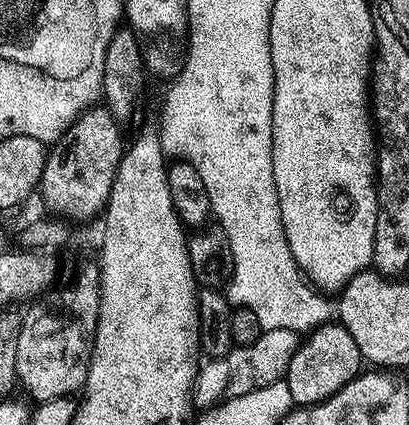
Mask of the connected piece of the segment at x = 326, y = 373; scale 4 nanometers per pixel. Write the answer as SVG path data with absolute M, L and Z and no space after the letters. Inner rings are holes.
M317 325L309 333L312 334L305 336L294 351L294 359L290 359L286 374L288 396L291 404L296 407L316 405L319 401L330 399L330 395L342 391L346 383L359 377L362 372L360 348L358 343L354 343L354 335L350 335L344 325Z

